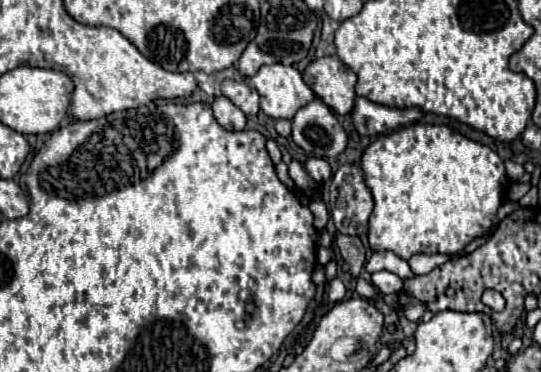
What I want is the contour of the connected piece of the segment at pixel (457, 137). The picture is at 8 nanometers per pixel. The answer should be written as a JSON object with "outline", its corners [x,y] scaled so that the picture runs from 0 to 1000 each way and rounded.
{"outline":[[[754,336],[688,379],[665,427],[673,492],[691,530],[691,567],[680,599],[688,675],[725,675],[743,696],[765,680],[850,680],[869,648],[895,632],[932,540],[932,433],[898,390],[880,384],[824,336]]]}

